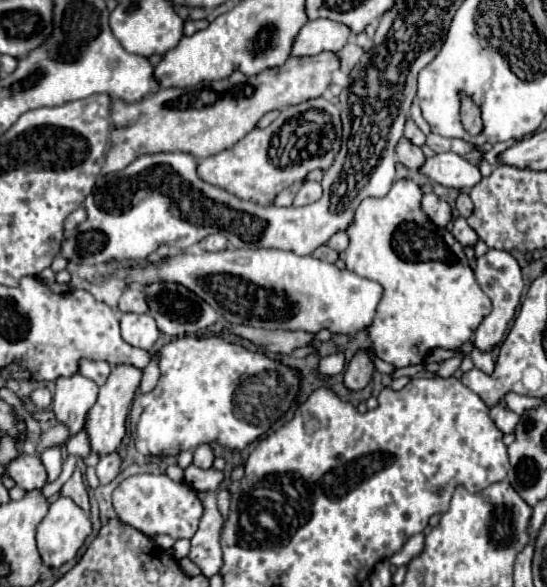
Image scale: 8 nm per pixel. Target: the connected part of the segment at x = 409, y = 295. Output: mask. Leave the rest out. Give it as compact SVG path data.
M409 178L395 180L383 198L363 200L347 228L349 246L339 254L347 270L379 282L385 290L377 318L367 332L375 354L395 368L421 364L433 348L459 348L473 338L477 326L491 312L491 302L477 284L465 252L451 232L441 232L445 236L445 258L437 258L437 262L401 262L393 252L391 236L397 222L421 222L421 226L429 226L421 200L421 188Z

